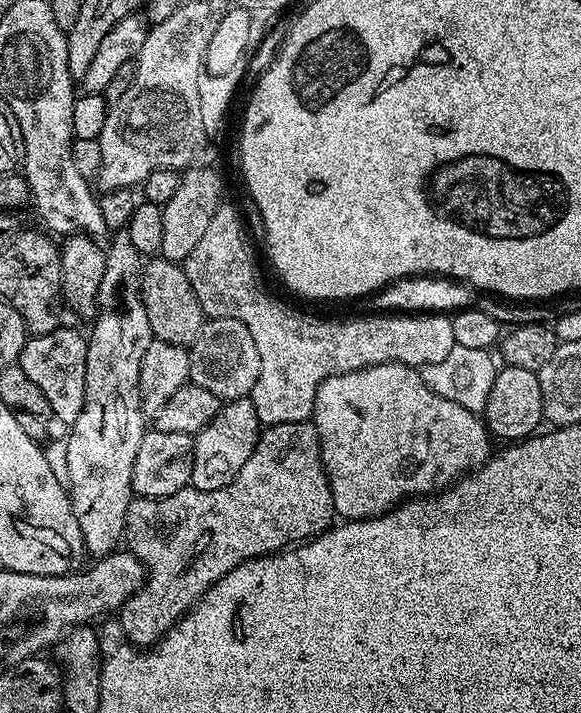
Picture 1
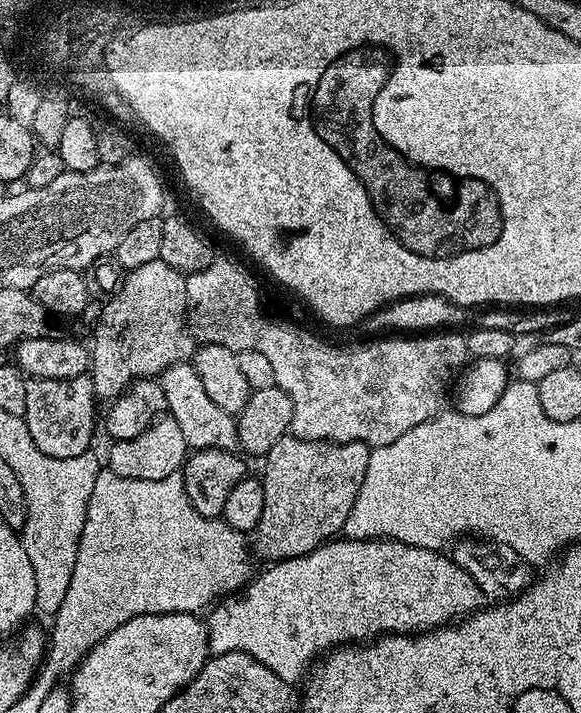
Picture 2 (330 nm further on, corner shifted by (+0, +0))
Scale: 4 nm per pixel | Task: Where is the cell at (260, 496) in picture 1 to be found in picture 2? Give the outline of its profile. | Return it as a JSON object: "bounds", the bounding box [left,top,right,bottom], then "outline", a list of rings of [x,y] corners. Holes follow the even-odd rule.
{"bounds":[254,434,370,562],"outline":[[[291,434],[284,436],[263,457],[264,505],[262,518],[254,530],[254,552],[257,557],[265,556],[268,562],[298,558],[310,554],[318,546],[339,537],[344,523],[358,498],[362,478],[366,478],[366,466],[370,462],[370,449],[362,442],[333,444],[331,440],[303,440]]]}

